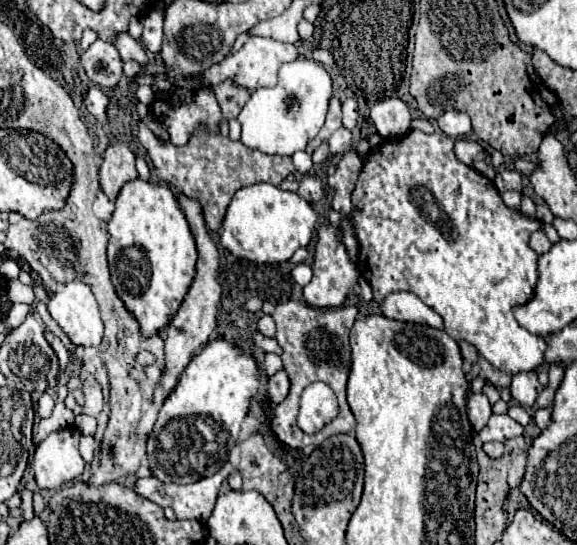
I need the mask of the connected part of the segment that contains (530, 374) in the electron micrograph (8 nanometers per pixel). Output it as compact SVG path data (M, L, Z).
M525 371L525 373L517 373L513 375L513 383L511 383L511 397L523 405L523 407L531 407L539 395L539 391L543 389L543 385L537 379L535 371Z

